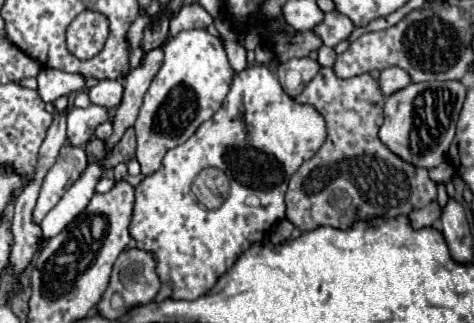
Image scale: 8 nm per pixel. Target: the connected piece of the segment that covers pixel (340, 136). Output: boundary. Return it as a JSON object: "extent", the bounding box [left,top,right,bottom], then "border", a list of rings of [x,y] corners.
{"extent":[286,68,442,232],"border":[[[320,68],[320,72],[306,86],[306,90],[296,98],[296,102],[314,106],[326,120],[326,130],[328,130],[322,148],[296,170],[296,174],[290,178],[288,184],[286,218],[296,226],[296,230],[304,232],[318,226],[350,228],[352,222],[356,220],[370,220],[376,216],[392,218],[398,214],[408,214],[414,228],[424,228],[424,226],[432,226],[440,218],[442,208],[438,206],[436,182],[430,180],[428,170],[404,162],[378,138],[380,122],[384,120],[384,112],[382,112],[384,94],[378,82],[370,74],[362,74],[350,80],[340,80],[336,78],[332,68]]]}

